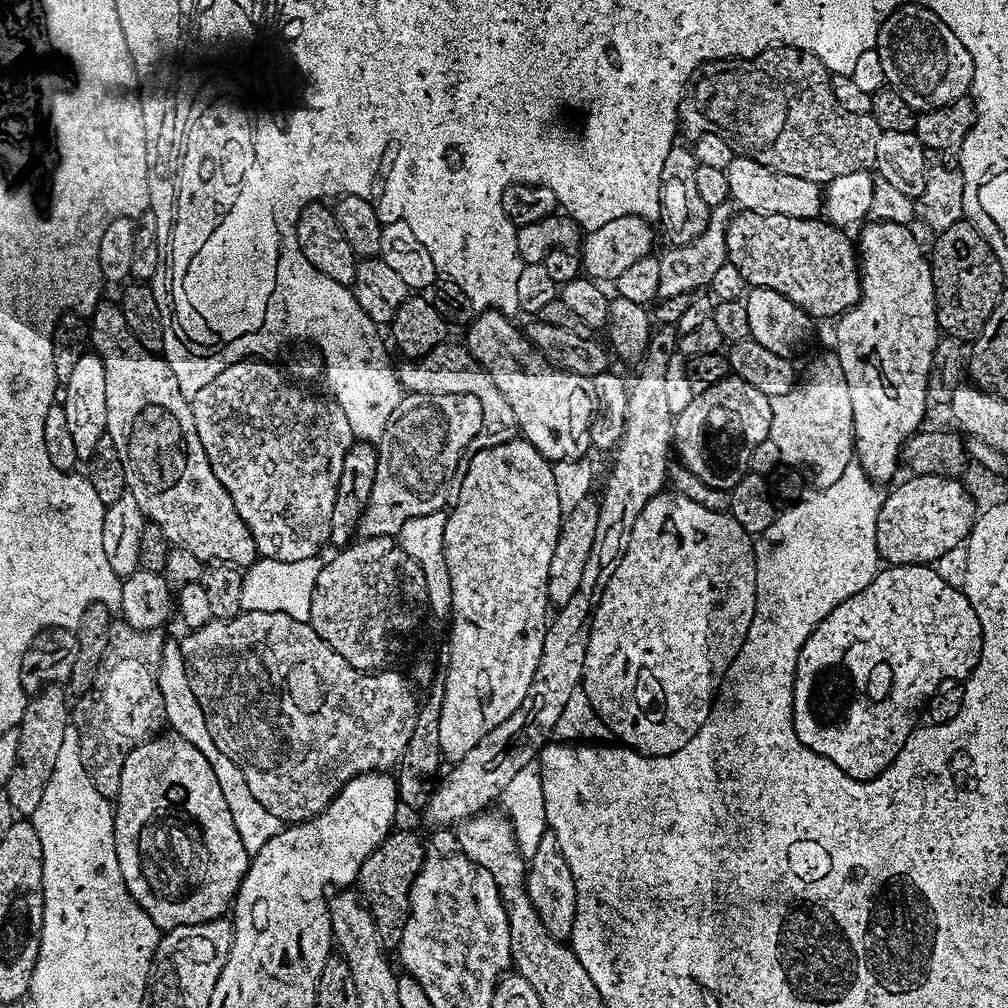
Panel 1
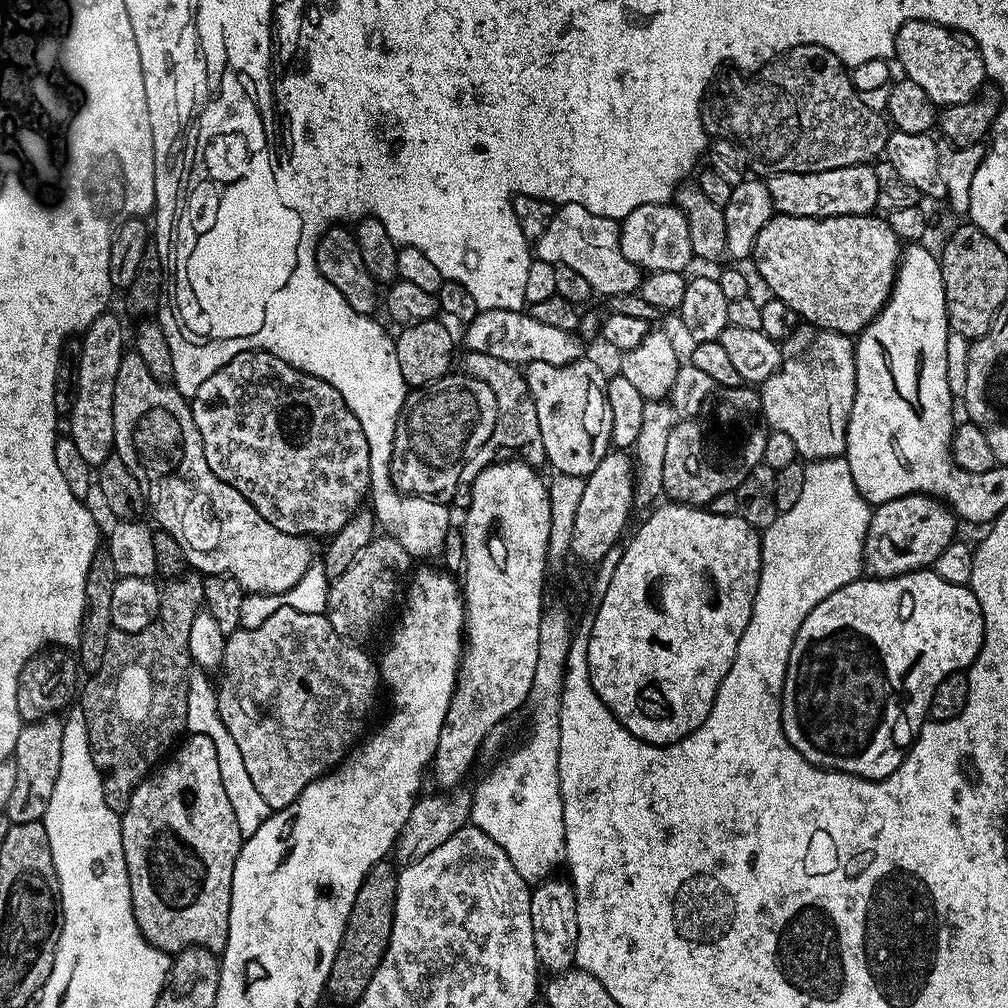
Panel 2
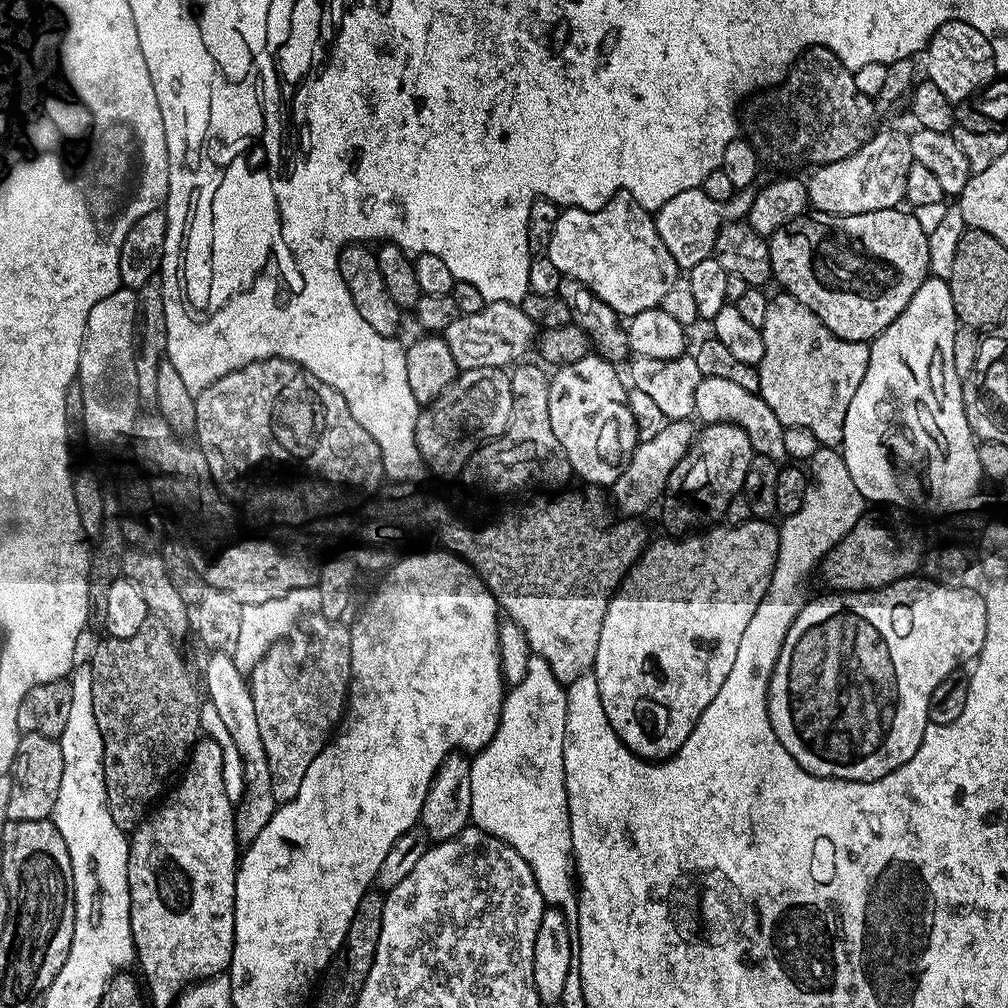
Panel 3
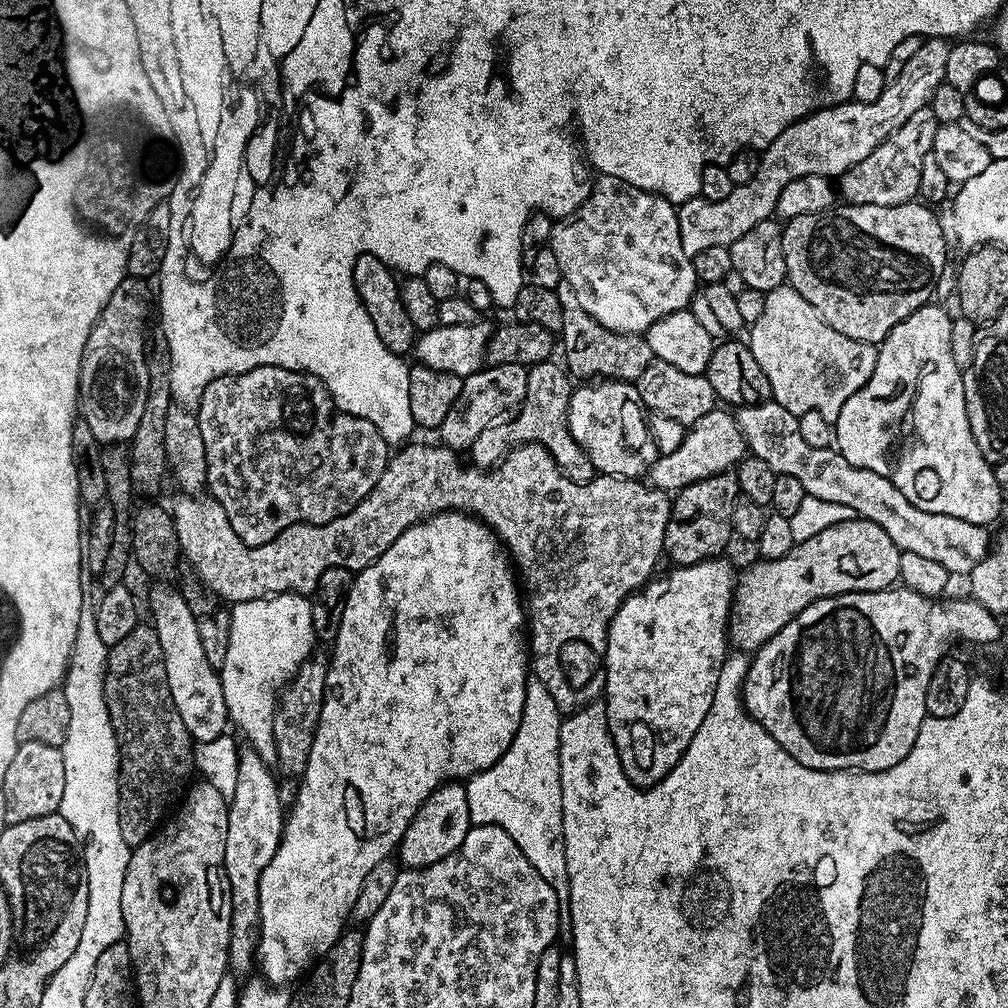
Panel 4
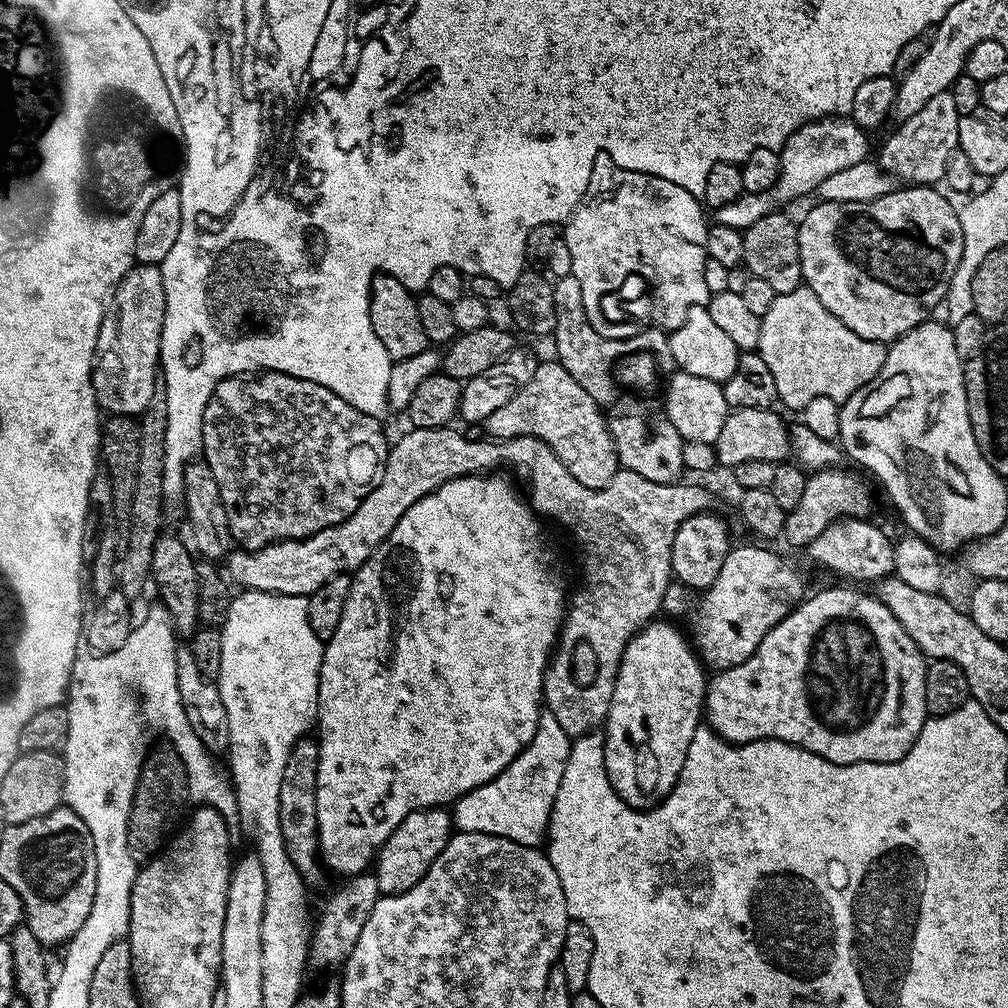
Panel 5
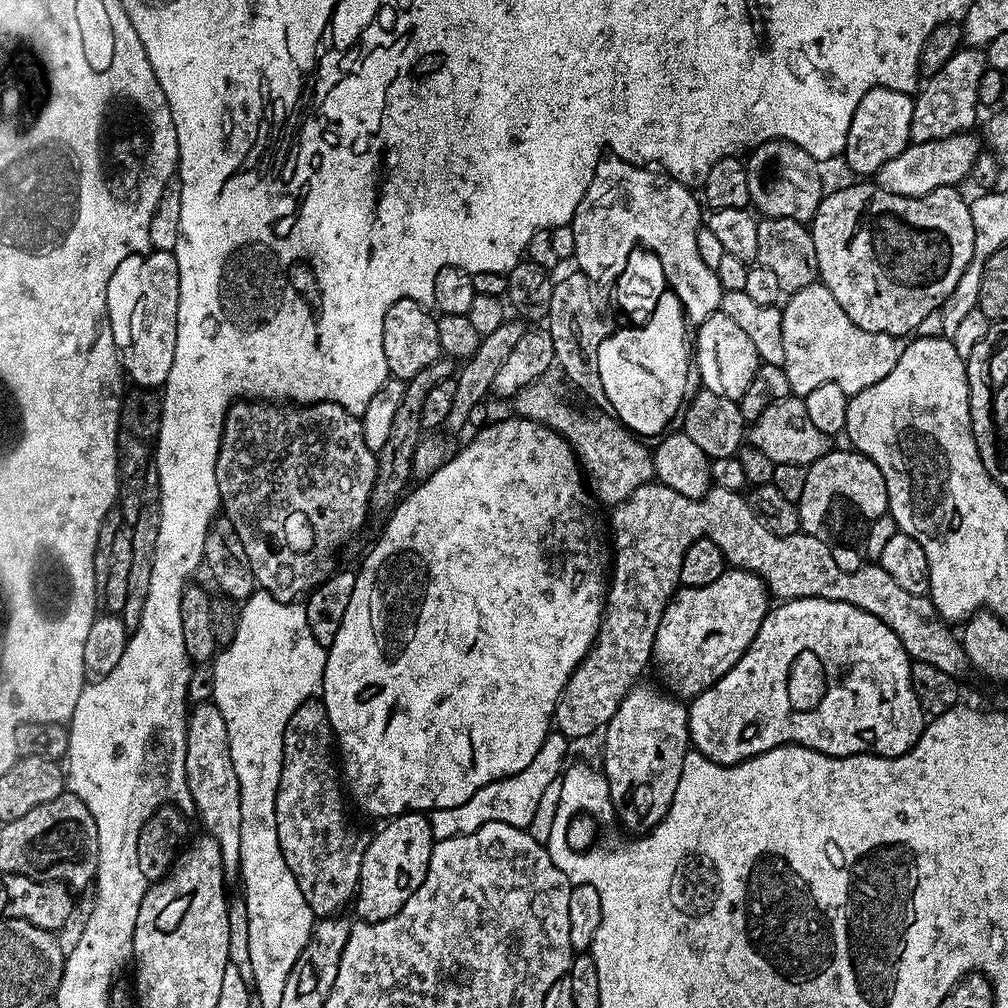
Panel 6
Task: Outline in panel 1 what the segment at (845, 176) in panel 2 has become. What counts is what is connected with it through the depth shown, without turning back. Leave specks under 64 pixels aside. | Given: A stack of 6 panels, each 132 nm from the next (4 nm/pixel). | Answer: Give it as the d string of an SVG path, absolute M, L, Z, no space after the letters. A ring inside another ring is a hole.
M743 154L733 155L727 168L728 194L737 209L758 214L786 214L803 220L816 218L822 212L821 185L806 178L794 178L794 174L782 174L773 168L762 166Z

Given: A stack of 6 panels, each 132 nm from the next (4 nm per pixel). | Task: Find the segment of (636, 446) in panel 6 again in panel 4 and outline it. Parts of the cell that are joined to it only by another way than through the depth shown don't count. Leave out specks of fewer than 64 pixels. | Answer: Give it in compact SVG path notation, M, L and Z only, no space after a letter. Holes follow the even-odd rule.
M547 362L529 367L524 400L511 419L488 428L482 434L478 434L478 438L474 438L470 455L472 455L471 463L475 467L487 470L499 464L506 455L504 444L508 444L507 446L540 444L551 454L560 468L560 473L566 478L585 484L597 475L597 470L585 454L584 448L578 446L578 442L574 442L568 429L568 400L572 396L573 385L568 384L569 377L565 369L559 363L558 365L554 363Z

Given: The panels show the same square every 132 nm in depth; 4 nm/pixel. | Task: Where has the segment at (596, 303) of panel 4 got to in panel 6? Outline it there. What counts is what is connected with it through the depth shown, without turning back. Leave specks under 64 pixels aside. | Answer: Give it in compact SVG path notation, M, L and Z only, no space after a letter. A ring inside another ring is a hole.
M601 159L582 202L578 202L578 210L571 223L574 230L575 267L597 285L611 285L624 270L624 263L630 250L640 245L657 256L665 272L667 287L680 299L685 317L693 325L698 326L707 316L720 311L720 299L724 296L725 290L720 284L717 269L706 266L706 262L698 258L696 230L702 224L702 216L700 220L702 204L697 193L695 196L692 192L695 191L689 185L678 182L663 170L631 164L629 160Z

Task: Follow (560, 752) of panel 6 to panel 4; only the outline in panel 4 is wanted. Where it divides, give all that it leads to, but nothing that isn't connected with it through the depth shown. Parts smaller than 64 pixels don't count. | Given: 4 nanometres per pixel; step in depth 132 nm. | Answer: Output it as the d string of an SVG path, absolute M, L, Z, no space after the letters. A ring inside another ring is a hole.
M529 679L522 722L518 734L514 734L514 742L510 742L506 754L494 766L477 772L467 781L466 802L470 802L473 825L493 824L506 830L522 854L526 854L530 866L550 882L556 896L564 902L568 898L568 871L562 826L561 723L562 713L550 690L540 680Z

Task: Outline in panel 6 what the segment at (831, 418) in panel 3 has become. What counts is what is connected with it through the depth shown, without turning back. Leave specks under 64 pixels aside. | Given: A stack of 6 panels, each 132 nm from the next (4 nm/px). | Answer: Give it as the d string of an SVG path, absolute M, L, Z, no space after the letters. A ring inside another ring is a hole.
M825 284L802 286L802 290L791 293L787 300L780 313L780 337L784 351L782 367L791 395L803 398L814 386L834 382L834 386L842 386L851 398L882 382L894 370L901 349L897 337L854 326Z

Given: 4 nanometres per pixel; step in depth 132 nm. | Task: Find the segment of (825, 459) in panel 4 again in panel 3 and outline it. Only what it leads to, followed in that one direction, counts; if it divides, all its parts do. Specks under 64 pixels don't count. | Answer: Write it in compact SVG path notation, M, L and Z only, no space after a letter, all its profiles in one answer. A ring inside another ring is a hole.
M706 376L698 382L698 390L694 390L694 416L697 421L700 419L701 425L736 424L746 432L746 438L750 440L755 455L777 462L785 459L782 446L784 434L774 410L770 410L770 406L766 406L764 399L757 393L742 390L742 386L729 382L726 378Z

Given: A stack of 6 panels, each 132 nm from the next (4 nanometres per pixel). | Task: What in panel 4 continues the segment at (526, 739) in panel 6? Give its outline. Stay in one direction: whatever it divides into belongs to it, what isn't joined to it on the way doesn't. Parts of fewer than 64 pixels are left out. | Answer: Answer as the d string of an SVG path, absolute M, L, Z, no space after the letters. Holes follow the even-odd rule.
M440 512L410 526L400 535L398 542L391 544L373 564L355 573L346 598L346 610L342 610L342 626L338 626L331 648L322 714L310 746L310 758L299 781L296 801L290 804L278 850L274 858L270 858L270 866L266 866L258 882L258 968L264 971L263 979L273 986L288 986L291 980L299 981L320 957L328 953L330 946L334 946L340 933L345 931L347 924L344 923L349 923L358 890L362 890L362 882L366 882L366 874L370 874L378 862L389 859L397 851L401 838L406 834L406 826L410 826L414 814L418 814L432 791L441 784L463 781L494 766L494 762L506 754L510 742L514 742L514 734L518 734L518 726L522 722L522 705L526 702L526 686L530 679L530 648L526 643L526 608L522 603L522 588L507 551L502 550L500 537L488 525L466 512Z

